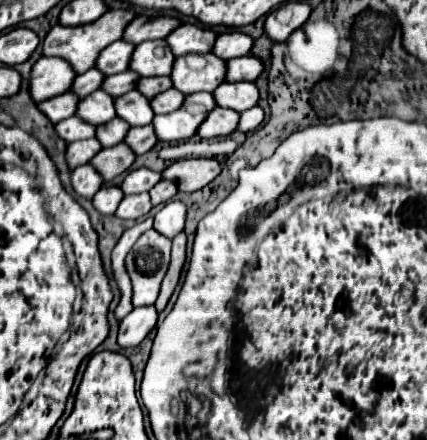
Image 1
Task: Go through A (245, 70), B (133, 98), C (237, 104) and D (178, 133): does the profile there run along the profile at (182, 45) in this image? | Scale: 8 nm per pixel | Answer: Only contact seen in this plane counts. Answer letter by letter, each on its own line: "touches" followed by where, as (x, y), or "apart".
A: apart
B: apart
C: apart
D: apart

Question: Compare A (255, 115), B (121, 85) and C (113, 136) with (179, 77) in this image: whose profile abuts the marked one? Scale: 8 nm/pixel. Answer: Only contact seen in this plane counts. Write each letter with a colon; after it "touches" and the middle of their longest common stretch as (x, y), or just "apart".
A: apart
B: apart
C: apart

